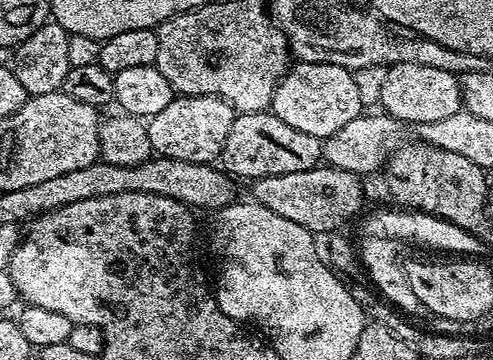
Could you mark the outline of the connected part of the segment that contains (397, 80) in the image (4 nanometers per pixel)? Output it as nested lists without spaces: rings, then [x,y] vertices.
[[[399,62],[389,66],[385,72],[382,85],[381,98],[378,103],[379,109],[396,119],[401,124],[412,122],[413,127],[422,124],[434,124],[434,120],[446,120],[446,116],[454,116],[464,105],[462,92],[460,91],[460,79],[450,72],[442,72],[442,68],[426,68],[426,64],[410,64]]]

